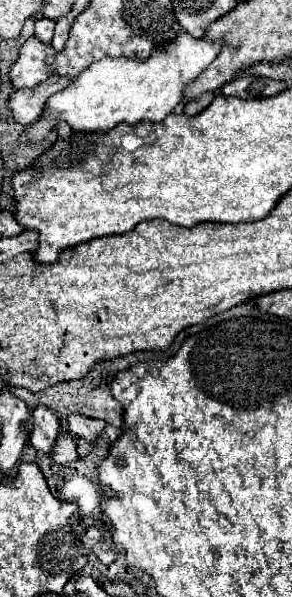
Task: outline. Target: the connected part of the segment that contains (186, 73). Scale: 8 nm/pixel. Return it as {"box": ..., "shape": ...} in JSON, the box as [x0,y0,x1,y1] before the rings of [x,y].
{"box":[19,32,223,144],"shape":[[[179,32],[179,36],[167,46],[167,48],[157,48],[149,60],[137,62],[137,60],[127,60],[127,58],[101,58],[99,62],[91,64],[81,72],[65,90],[53,94],[47,98],[45,108],[39,116],[39,120],[31,126],[25,126],[23,132],[19,134],[19,144],[39,144],[47,140],[49,132],[59,126],[59,122],[67,122],[73,132],[109,132],[117,124],[139,124],[139,122],[159,122],[171,110],[183,100],[183,88],[187,82],[195,80],[219,54],[223,42],[209,42],[205,38],[193,38],[187,32]]]}

